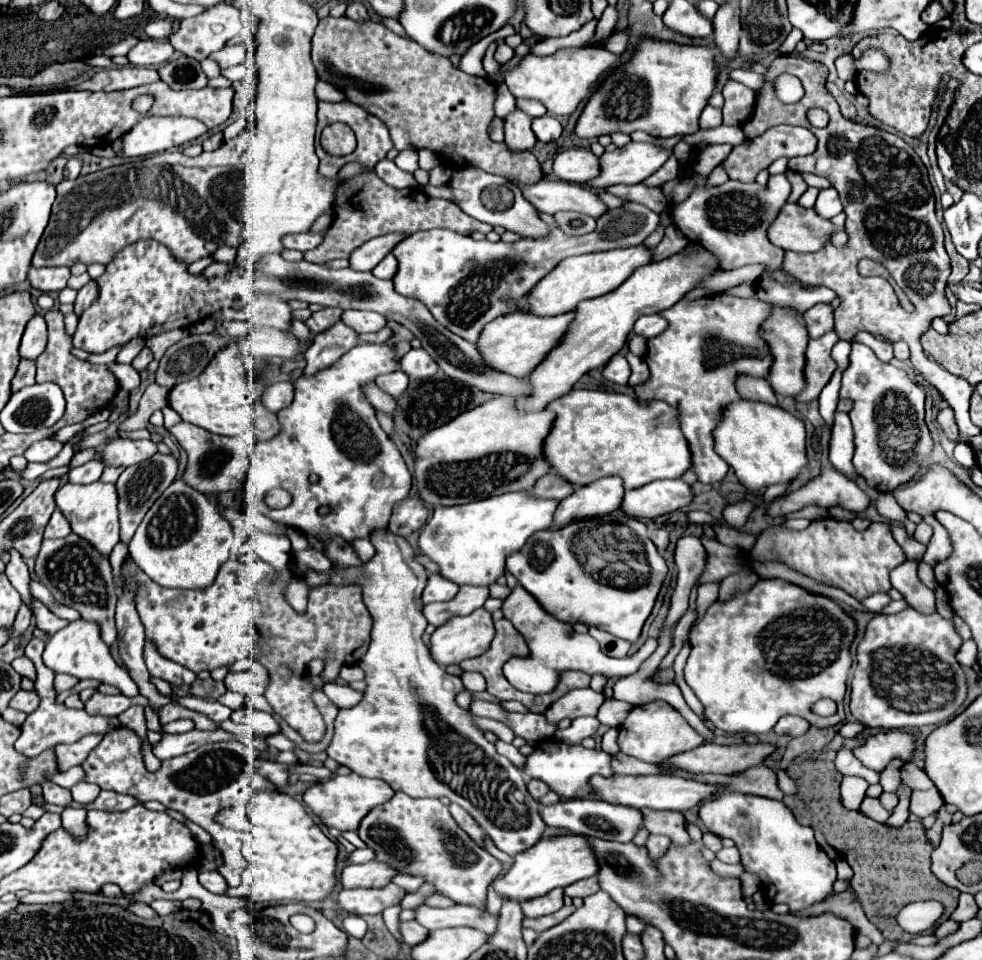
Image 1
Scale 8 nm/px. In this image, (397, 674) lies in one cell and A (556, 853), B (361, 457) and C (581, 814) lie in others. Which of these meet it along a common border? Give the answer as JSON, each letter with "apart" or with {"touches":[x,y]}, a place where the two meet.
{"A":{"touches":[528,848]},"B":{"touches":[376,530]},"C":{"touches":[540,816]}}

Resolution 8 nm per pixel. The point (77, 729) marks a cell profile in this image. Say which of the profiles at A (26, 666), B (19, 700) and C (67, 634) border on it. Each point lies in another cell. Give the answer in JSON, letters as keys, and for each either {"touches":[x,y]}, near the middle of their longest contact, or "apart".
{"A":{"touches":[33,664]},"B":{"touches":[38,699]},"C":{"touches":[42,659]}}

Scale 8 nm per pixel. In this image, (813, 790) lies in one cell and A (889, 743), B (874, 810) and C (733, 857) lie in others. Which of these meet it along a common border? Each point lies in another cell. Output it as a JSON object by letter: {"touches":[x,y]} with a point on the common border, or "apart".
{"A":"apart","B":{"touches":[871,818]},"C":"apart"}

